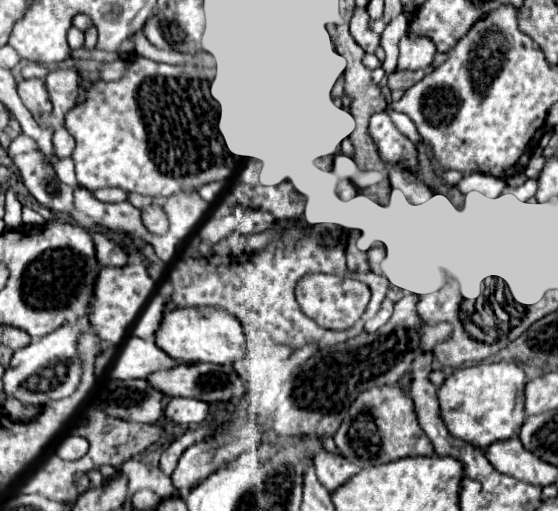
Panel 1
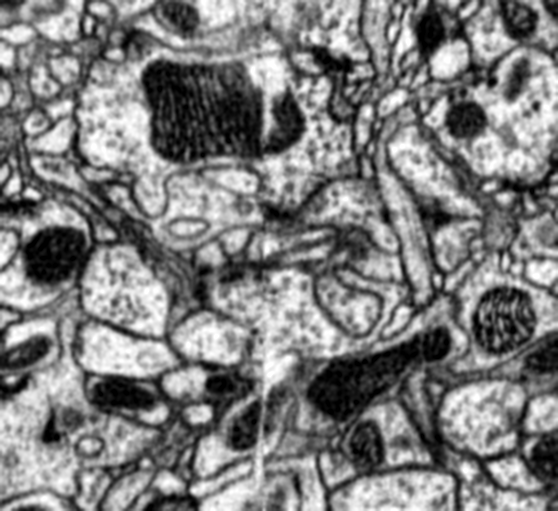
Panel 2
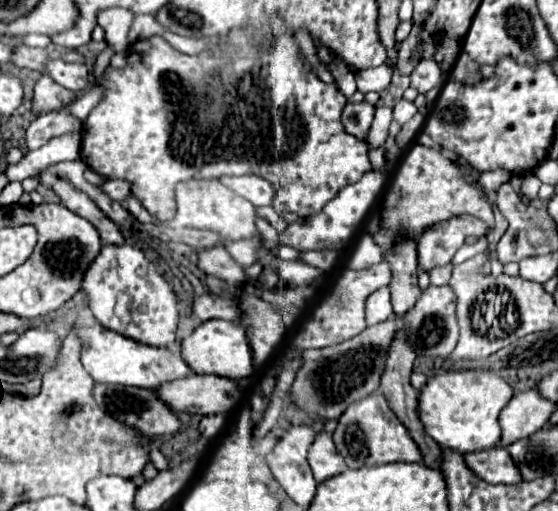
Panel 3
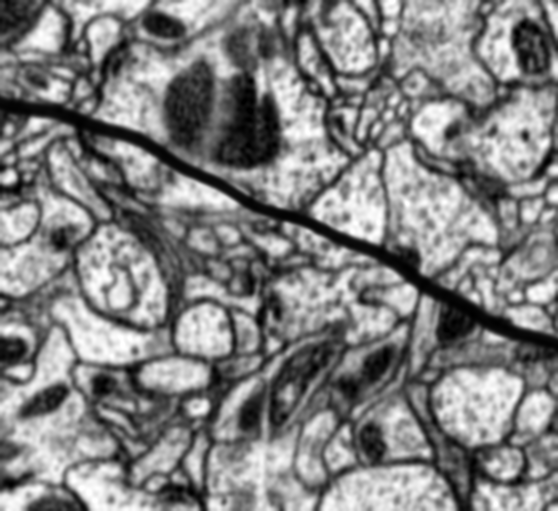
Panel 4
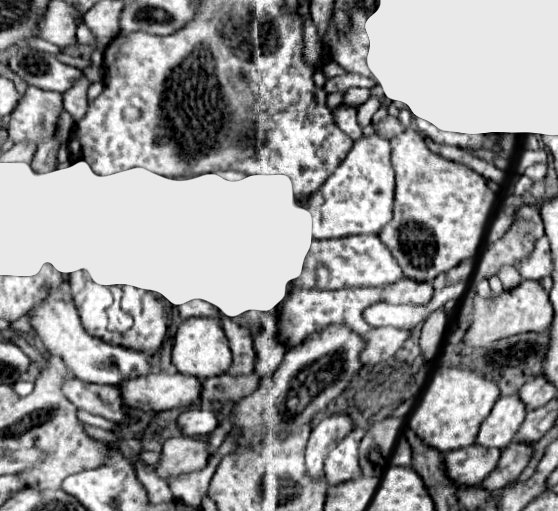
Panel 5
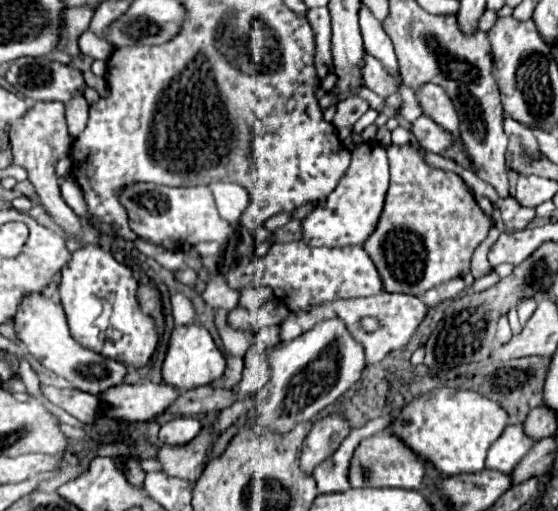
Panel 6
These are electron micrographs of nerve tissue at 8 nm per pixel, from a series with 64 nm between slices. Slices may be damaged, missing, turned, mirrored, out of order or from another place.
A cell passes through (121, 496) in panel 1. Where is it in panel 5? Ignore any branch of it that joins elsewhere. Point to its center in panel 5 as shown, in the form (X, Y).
(182, 455)

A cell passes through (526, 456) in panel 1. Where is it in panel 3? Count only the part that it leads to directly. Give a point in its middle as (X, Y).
(495, 466)

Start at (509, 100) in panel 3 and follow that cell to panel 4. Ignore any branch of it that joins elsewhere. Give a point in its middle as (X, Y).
(514, 142)

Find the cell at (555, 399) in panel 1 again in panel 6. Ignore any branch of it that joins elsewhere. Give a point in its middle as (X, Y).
(510, 449)

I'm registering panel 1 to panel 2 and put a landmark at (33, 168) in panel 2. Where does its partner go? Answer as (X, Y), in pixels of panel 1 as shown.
(29, 191)

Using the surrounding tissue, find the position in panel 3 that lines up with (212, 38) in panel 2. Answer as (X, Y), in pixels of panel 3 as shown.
(223, 44)

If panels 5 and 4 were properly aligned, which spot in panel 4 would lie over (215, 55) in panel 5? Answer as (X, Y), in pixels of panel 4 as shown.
(215, 65)

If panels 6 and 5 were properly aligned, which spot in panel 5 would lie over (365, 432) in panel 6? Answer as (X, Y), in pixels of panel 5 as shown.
(378, 421)

